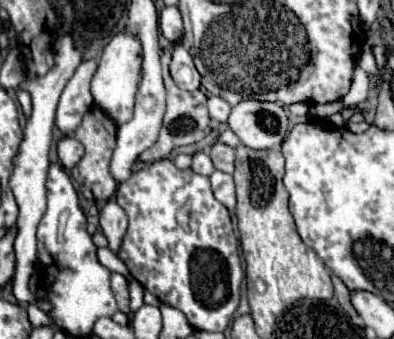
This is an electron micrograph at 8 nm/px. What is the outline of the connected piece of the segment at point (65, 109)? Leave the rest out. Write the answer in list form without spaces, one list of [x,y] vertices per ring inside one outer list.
[[[82,61],[72,79],[66,83],[58,111],[56,111],[56,127],[62,133],[72,133],[82,121],[82,115],[94,105],[90,93],[90,81],[96,71],[96,61]]]

